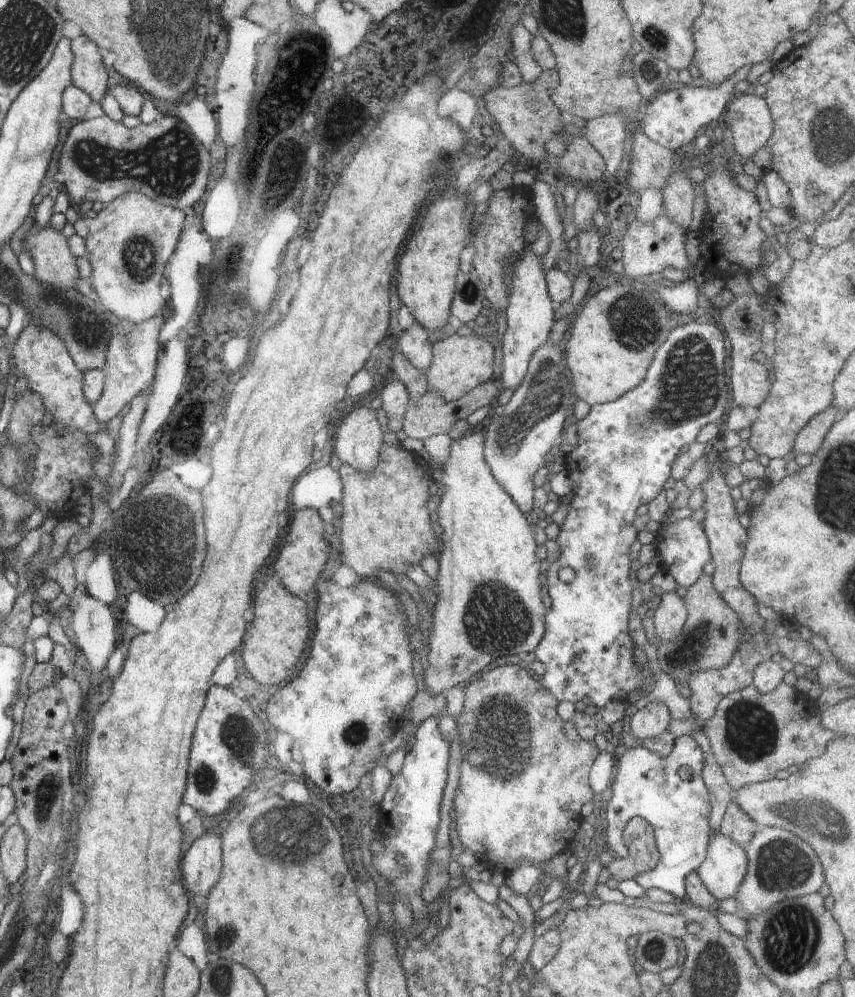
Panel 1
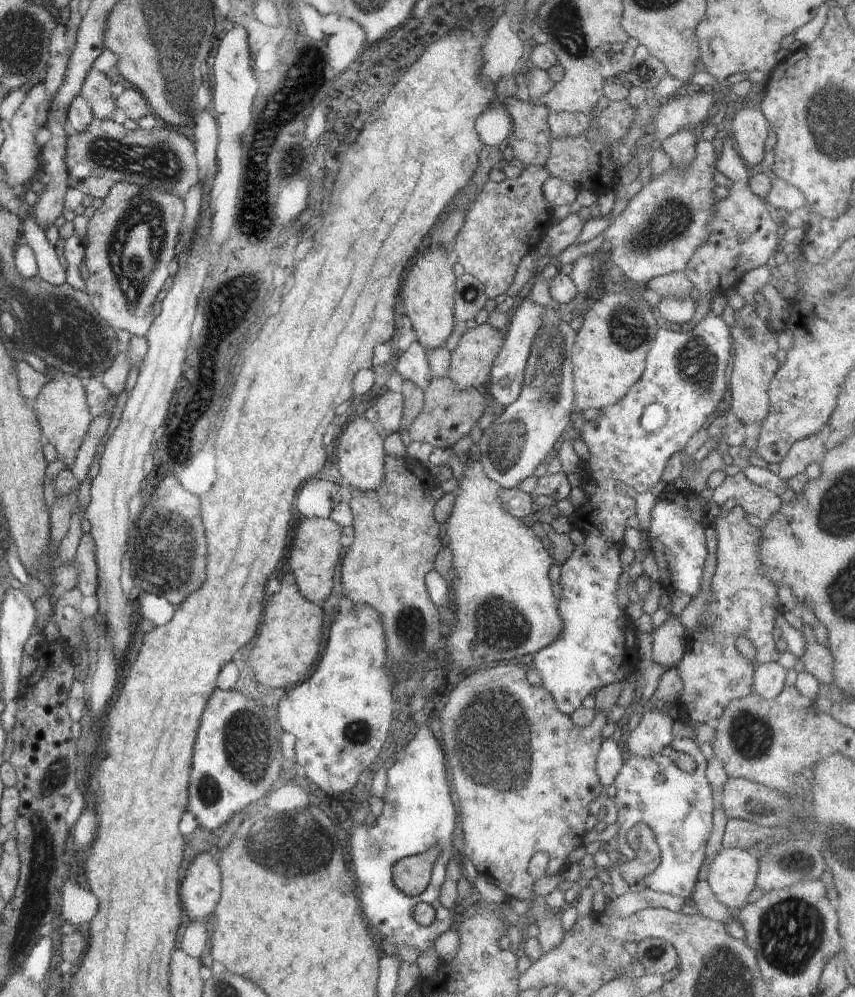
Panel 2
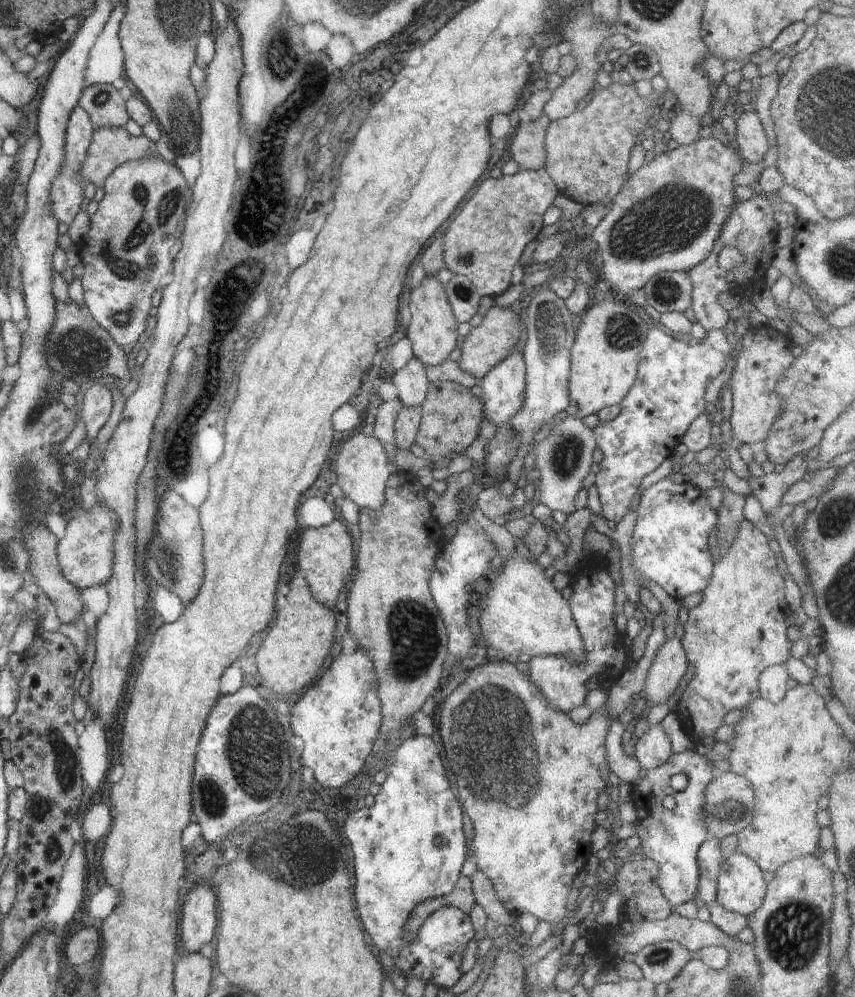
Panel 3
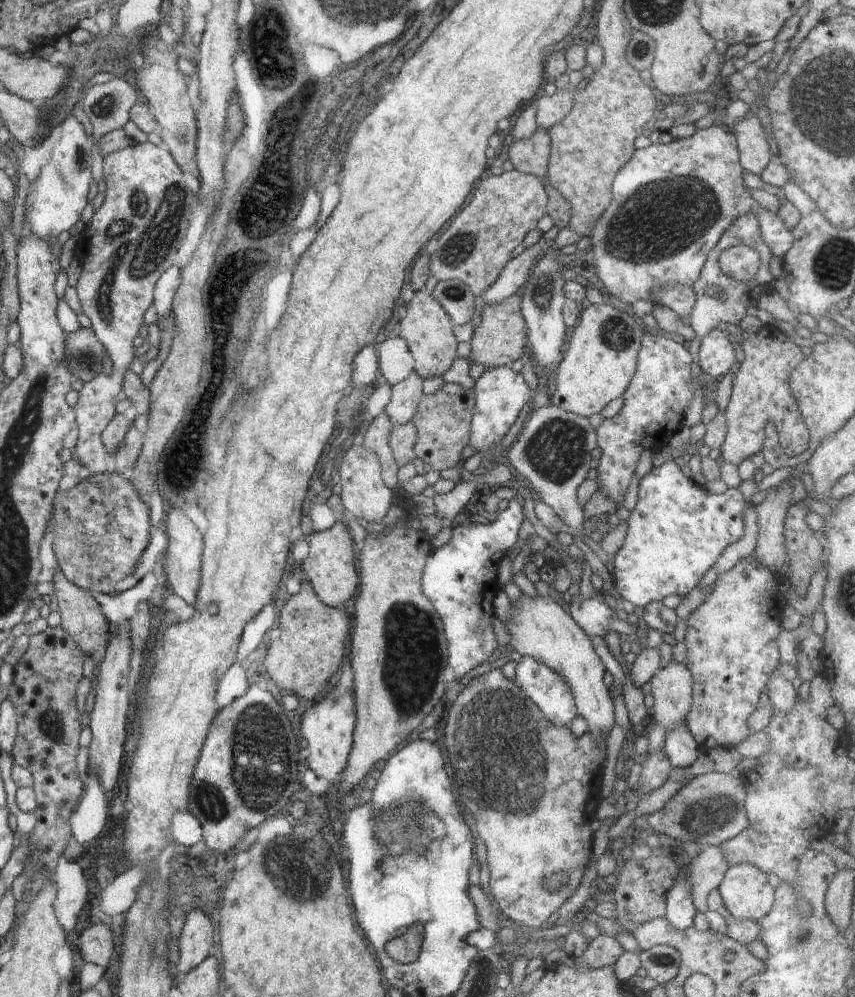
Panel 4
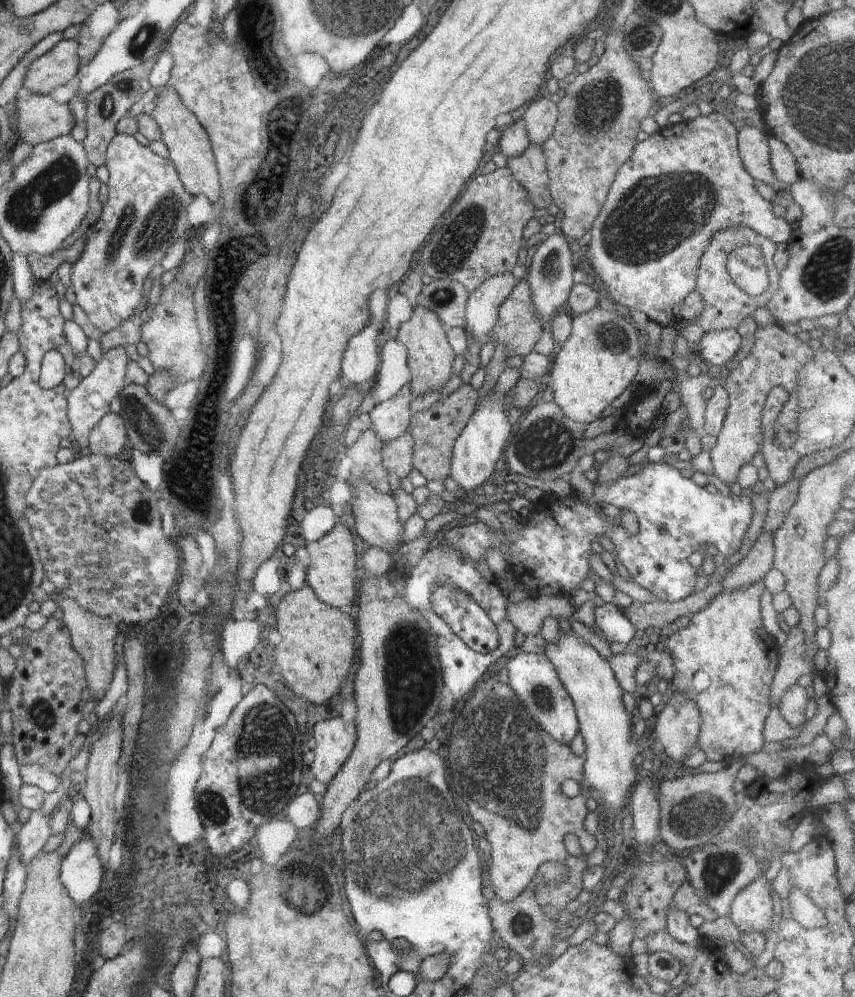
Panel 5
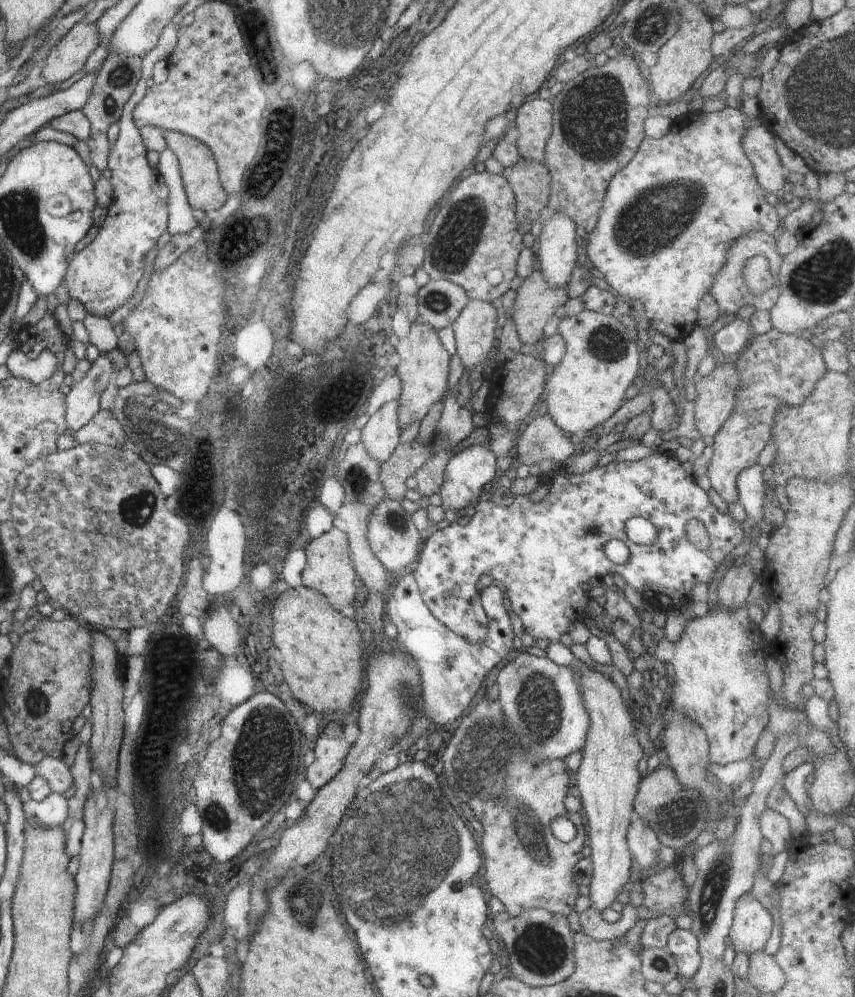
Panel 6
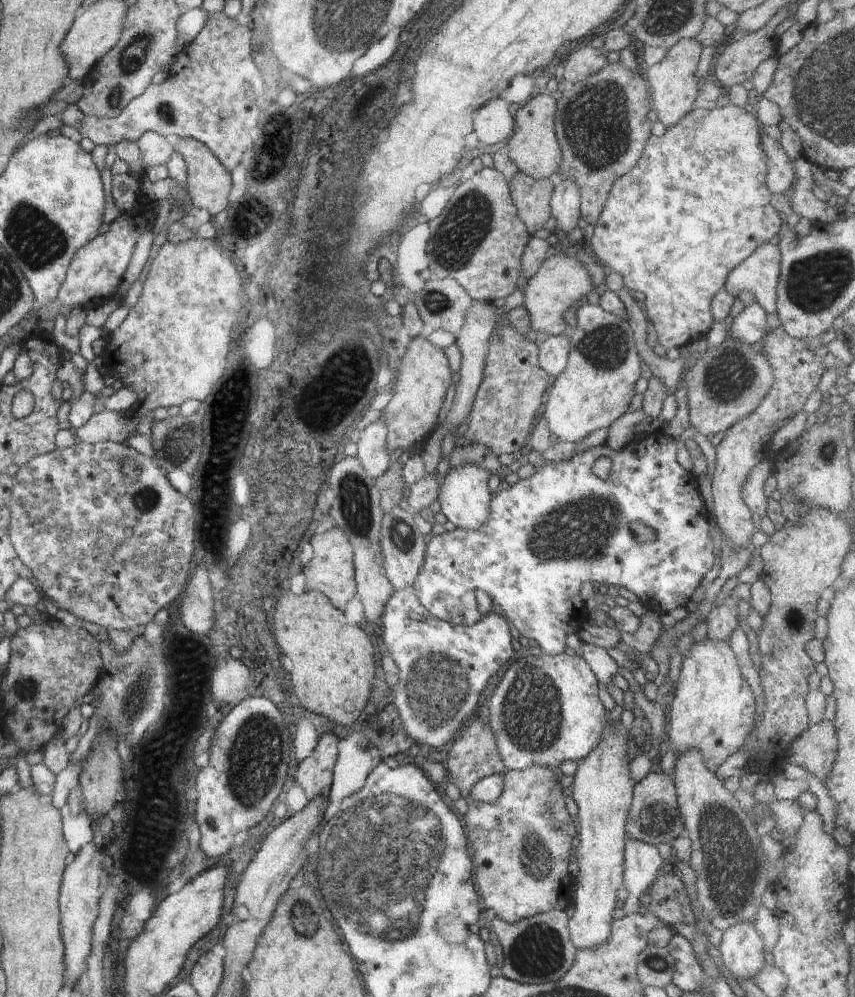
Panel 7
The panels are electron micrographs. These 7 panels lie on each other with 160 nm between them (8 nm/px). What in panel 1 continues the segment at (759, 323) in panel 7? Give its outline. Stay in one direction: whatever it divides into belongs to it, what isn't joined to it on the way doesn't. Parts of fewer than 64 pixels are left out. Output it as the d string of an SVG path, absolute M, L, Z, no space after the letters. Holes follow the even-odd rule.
M712 320L710 323L698 324L698 322L690 322L683 326L673 325L668 338L665 339L664 344L656 350L654 360L648 368L644 381L624 394L618 400L608 402L591 407L590 413L583 420L576 423L578 427L578 446L565 456L566 467L569 477L572 479L572 486L574 487L571 492L574 493L574 498L570 504L570 510L566 516L566 520L560 526L560 533L555 542L560 544L561 556L558 559L550 559L546 564L546 571L548 575L548 583L545 590L547 590L550 598L552 599L552 607L547 610L545 615L546 632L540 640L540 644L534 652L536 660L544 664L546 672L544 676L539 678L540 683L552 694L556 703L572 702L576 704L582 701L583 698L590 698L592 703L595 703L599 709L603 708L608 702L611 701L627 701L630 692L634 690L643 690L643 696L648 696L651 685L654 683L652 678L652 671L650 667L638 668L634 660L635 644L629 634L629 617L632 613L631 599L633 596L633 586L630 584L630 566L631 561L629 558L630 548L637 540L637 531L633 527L632 521L635 519L636 511L642 507L642 504L649 504L661 492L665 482L671 477L672 462L676 460L681 450L686 448L690 443L694 443L702 428L709 423L718 425L721 423L722 416L725 416L725 408L728 401L729 384L727 382L729 375L729 347L727 337L719 330L718 323ZM563 568L572 568L576 573L576 578L570 584L564 584L558 573Z

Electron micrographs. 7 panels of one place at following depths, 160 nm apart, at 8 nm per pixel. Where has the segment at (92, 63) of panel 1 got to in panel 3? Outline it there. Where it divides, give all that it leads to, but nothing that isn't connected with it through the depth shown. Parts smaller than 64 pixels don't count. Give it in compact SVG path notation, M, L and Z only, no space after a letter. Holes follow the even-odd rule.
M94 84L83 88L79 105L90 116L92 125L97 128L122 128L130 120L126 111L126 99L131 96L126 90L117 90L112 84Z

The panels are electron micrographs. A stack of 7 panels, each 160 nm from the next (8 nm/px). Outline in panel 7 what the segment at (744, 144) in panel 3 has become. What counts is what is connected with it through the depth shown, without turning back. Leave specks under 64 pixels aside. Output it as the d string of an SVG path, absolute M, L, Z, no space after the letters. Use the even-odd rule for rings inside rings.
M766 133L761 136L761 147L767 158L767 187L772 193L786 193L796 181L793 162L788 159L780 141Z

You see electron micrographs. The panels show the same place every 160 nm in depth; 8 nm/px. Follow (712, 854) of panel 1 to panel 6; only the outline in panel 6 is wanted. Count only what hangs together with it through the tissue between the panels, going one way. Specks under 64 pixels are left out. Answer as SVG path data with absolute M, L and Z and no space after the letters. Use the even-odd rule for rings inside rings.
M754 893L743 894L735 904L729 940L732 948L745 952L762 951L772 932L772 917Z

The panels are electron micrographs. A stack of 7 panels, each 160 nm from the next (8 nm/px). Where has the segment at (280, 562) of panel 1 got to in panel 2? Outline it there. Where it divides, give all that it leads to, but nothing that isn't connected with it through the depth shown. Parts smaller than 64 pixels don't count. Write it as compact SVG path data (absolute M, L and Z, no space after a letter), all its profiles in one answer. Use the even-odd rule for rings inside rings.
M303 517L296 536L290 542L288 566L295 578L299 593L310 602L321 604L332 592L336 566L342 553L342 527L332 519Z

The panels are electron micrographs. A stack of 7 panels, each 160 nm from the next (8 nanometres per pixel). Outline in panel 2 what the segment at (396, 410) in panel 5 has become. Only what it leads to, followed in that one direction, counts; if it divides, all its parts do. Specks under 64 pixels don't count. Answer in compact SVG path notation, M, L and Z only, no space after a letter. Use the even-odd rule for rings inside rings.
M417 340L412 342L408 350L396 354L393 365L394 375L401 376L403 381L411 380L423 391L434 378L427 351Z

